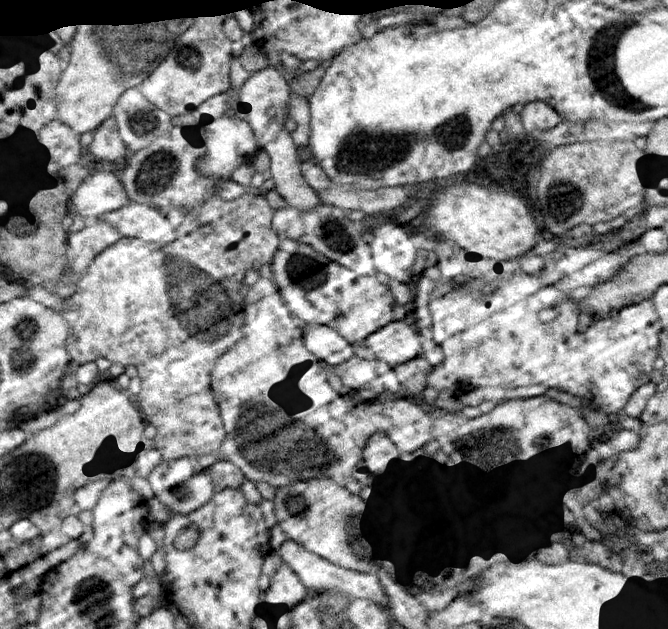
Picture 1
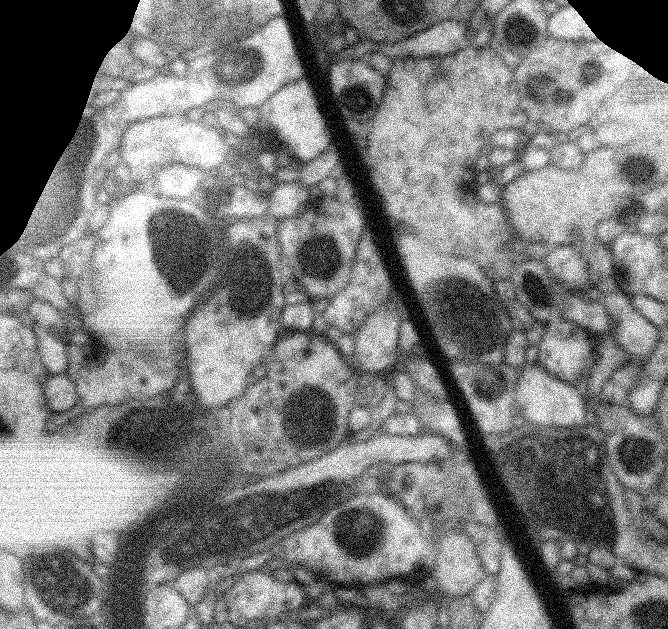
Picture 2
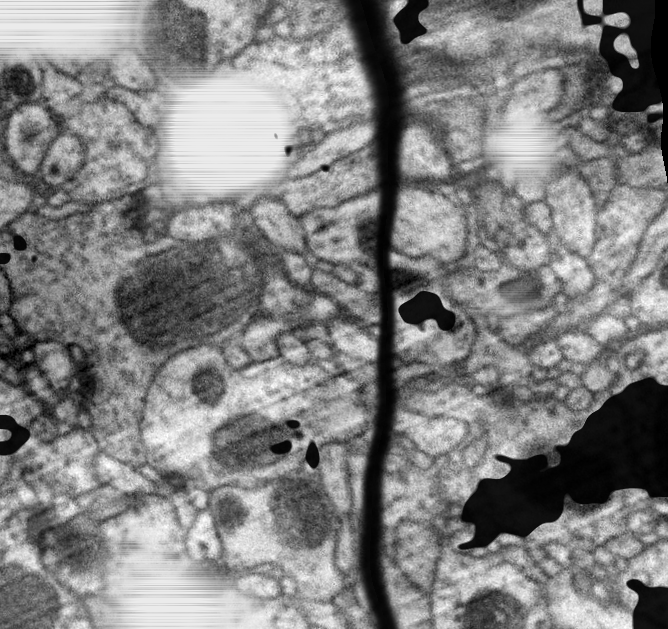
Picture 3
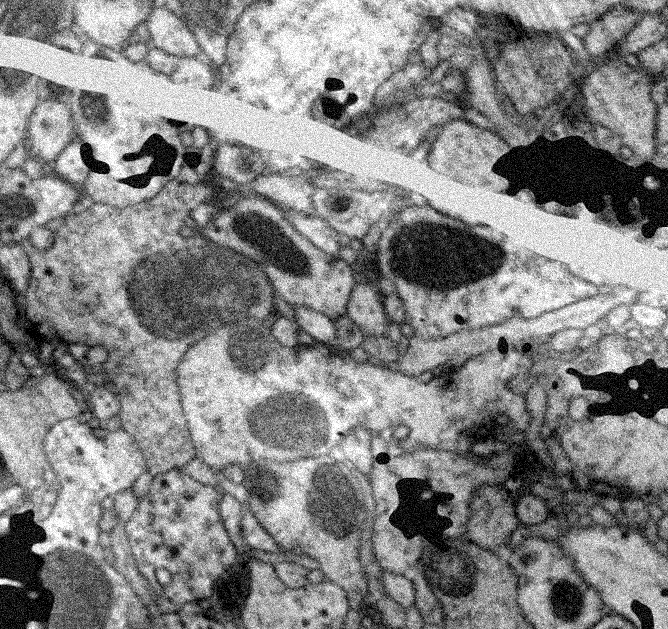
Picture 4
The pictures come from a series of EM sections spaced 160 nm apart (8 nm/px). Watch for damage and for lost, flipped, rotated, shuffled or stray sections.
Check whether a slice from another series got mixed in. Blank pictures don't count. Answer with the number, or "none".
none

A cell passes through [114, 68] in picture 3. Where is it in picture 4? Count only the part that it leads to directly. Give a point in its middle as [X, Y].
[168, 31]

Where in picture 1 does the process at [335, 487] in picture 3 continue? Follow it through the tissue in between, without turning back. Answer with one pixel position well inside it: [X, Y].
[381, 454]

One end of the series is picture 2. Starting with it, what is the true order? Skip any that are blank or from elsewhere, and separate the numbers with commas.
2, 1, 4, 3

